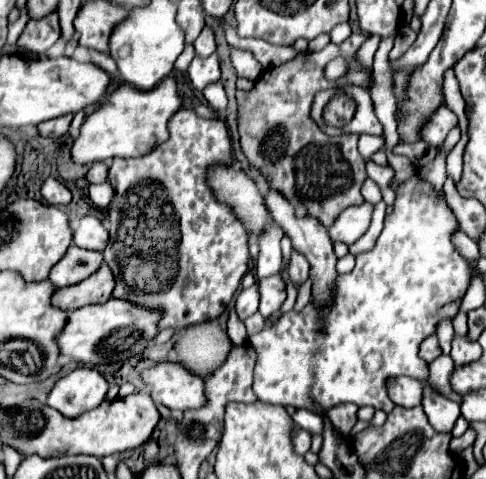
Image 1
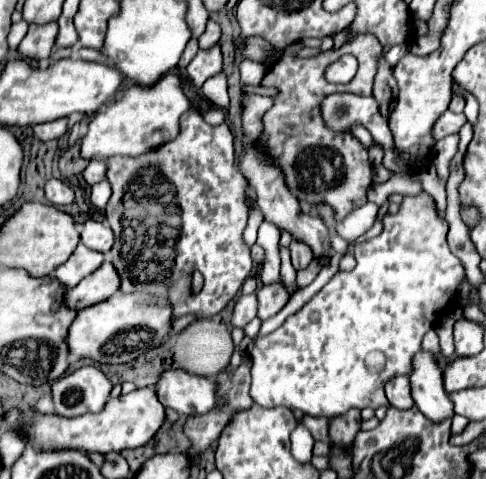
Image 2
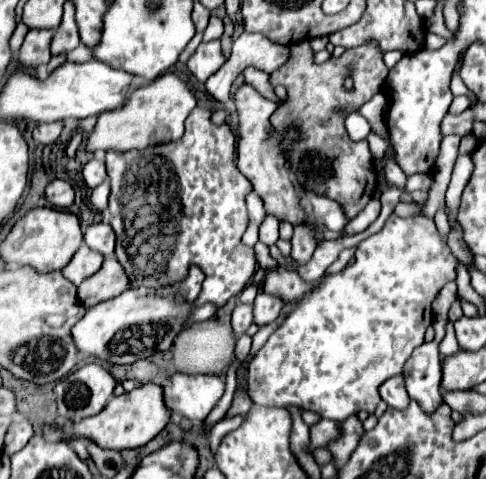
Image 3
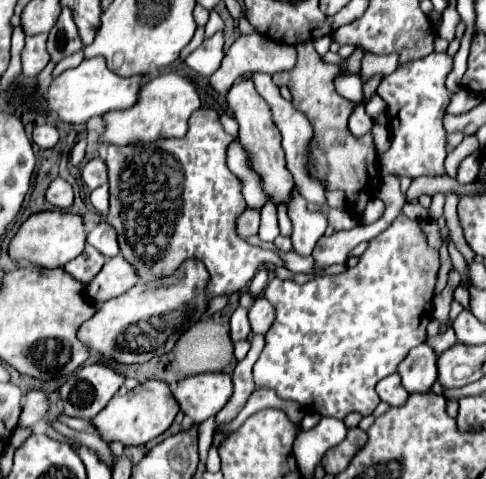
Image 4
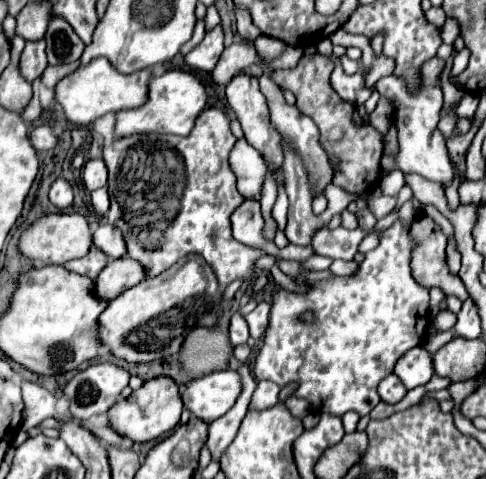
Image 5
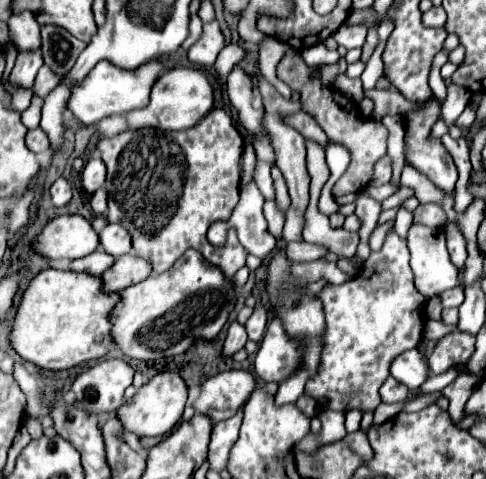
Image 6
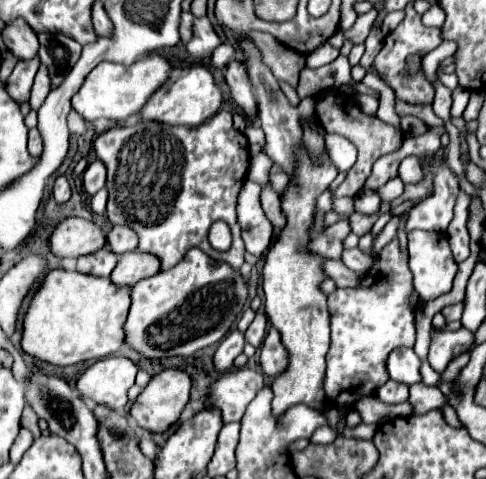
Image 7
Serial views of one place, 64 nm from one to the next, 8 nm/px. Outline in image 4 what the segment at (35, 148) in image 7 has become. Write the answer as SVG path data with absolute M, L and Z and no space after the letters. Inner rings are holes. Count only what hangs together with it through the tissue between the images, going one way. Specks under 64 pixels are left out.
M42 124L34 128L32 138L40 148L54 148L58 144L58 130L52 124Z

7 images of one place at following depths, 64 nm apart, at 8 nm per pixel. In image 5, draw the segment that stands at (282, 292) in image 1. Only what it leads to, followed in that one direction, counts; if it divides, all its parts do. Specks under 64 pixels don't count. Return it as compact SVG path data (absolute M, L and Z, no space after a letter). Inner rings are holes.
M260 302L248 316L246 316L246 322L248 322L248 328L250 328L250 336L254 340L260 340L266 326L268 326L268 316L270 316L270 304L266 302Z

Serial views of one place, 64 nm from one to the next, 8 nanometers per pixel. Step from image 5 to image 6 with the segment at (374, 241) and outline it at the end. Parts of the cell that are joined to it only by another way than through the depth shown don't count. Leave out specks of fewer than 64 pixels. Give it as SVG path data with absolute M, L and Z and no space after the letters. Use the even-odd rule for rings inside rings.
M388 221L385 224L378 225L369 238L369 246L372 251L378 251L384 244L388 232L393 228L394 221Z

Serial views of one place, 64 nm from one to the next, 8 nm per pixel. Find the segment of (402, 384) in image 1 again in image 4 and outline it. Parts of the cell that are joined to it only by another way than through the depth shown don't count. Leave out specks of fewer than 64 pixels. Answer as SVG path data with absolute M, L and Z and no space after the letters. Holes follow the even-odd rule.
M390 374L384 380L380 380L380 384L376 386L376 392L380 400L388 402L390 406L402 406L408 400L408 392L404 390L398 374Z

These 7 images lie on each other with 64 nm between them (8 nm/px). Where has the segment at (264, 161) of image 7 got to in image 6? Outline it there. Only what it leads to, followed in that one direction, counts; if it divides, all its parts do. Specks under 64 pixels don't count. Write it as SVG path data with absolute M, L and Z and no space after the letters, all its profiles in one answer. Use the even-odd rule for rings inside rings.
M256 160L256 168L254 168L254 182L260 188L260 192L264 194L264 198L272 198L274 196L274 186L272 186L272 178L270 178L270 170L272 170L272 162L264 162L264 160Z

